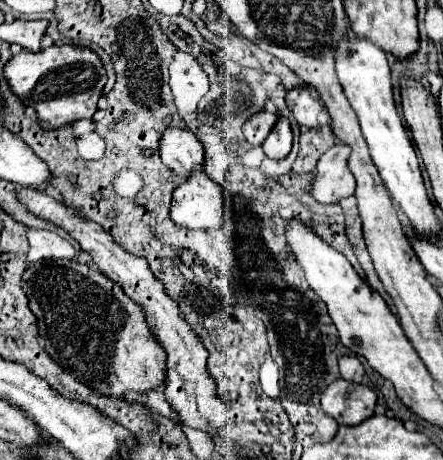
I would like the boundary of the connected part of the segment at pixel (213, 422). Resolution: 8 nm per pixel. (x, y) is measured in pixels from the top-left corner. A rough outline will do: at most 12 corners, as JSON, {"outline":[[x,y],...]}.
{"outline":[[47,193],[19,201],[63,227],[143,307],[167,351],[165,399],[191,429],[223,429],[207,349],[145,259]]}

